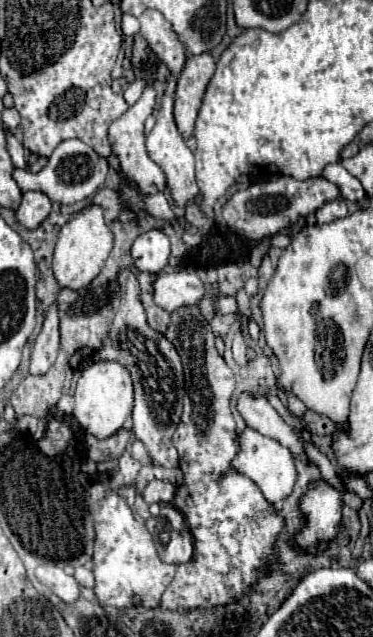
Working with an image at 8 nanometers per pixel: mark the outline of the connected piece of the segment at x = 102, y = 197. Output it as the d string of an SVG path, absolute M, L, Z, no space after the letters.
M99 189L99 193L91 199L91 203L103 207L103 213L105 213L105 221L107 223L113 223L121 215L121 211L123 211L121 197L113 189Z

